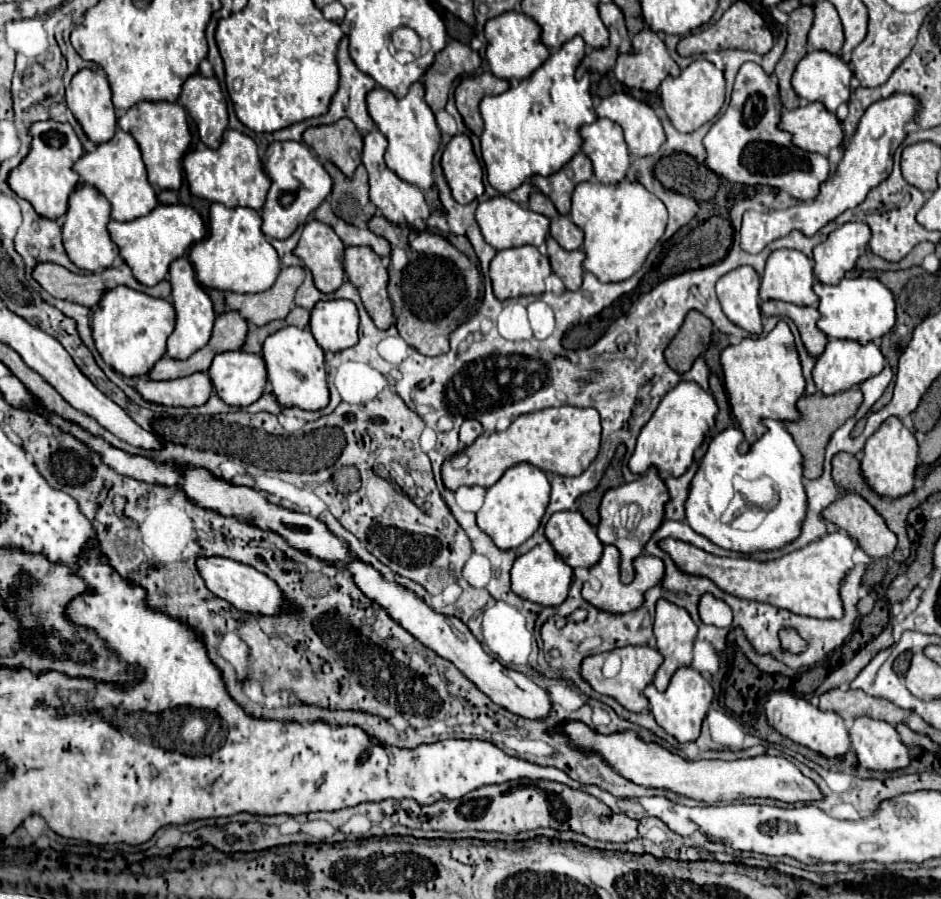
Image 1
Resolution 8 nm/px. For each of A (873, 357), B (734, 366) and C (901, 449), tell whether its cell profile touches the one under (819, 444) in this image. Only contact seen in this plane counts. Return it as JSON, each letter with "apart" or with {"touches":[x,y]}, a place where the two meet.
{"A":{"touches":[837,391]},"B":{"touches":[798,411]},"C":"apart"}

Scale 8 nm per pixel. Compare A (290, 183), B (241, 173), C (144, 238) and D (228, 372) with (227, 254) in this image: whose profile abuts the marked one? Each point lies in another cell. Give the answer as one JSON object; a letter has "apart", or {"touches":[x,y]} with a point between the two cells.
{"A":{"touches":[261,227]},"B":{"touches":[236,206]},"C":{"touches":[199,241]},"D":"apart"}

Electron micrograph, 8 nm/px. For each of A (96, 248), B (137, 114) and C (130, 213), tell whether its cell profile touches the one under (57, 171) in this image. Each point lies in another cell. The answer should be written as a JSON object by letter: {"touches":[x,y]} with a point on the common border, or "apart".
{"A":{"touches":[67,202]},"B":"apart","C":{"touches":[74,168]}}

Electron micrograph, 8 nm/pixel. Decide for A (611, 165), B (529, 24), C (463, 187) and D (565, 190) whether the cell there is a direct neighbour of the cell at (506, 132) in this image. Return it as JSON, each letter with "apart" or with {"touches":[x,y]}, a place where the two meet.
{"A":{"touches":[580,134]},"B":{"touches":[533,71]},"C":{"touches":[483,172]},"D":{"touches":[555,171]}}

